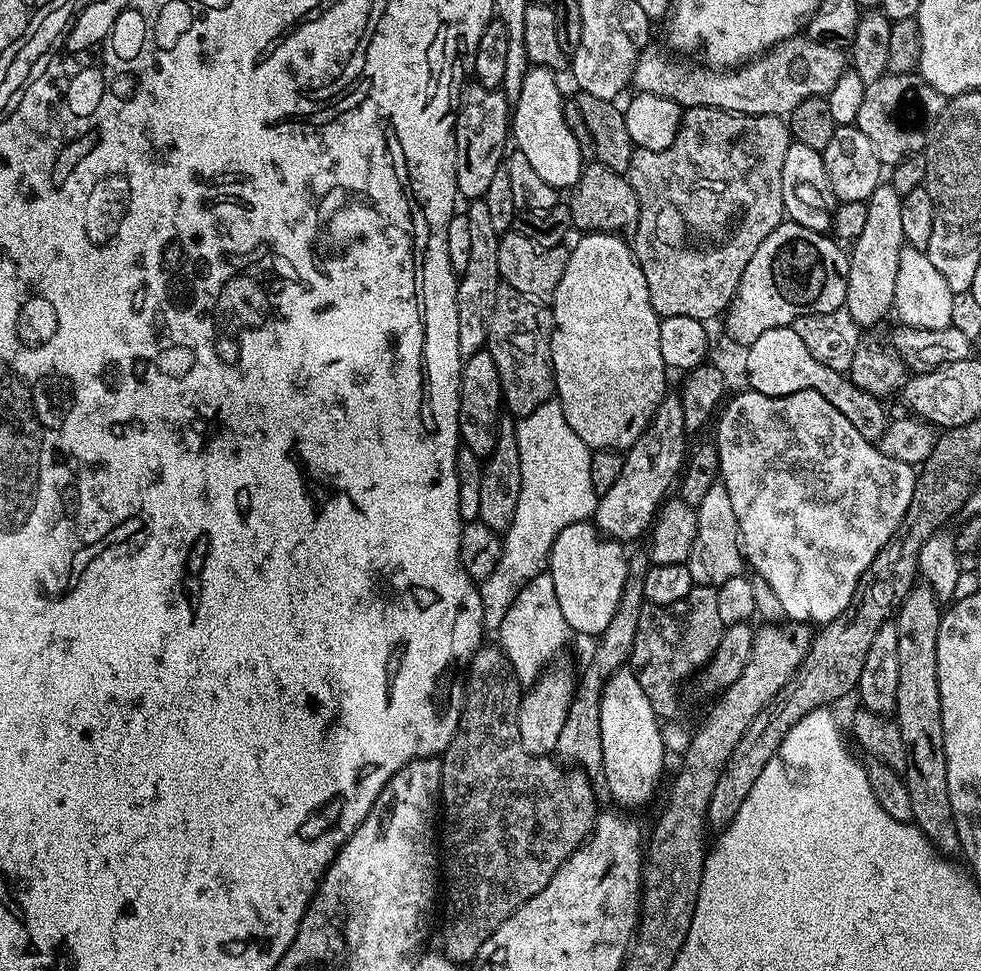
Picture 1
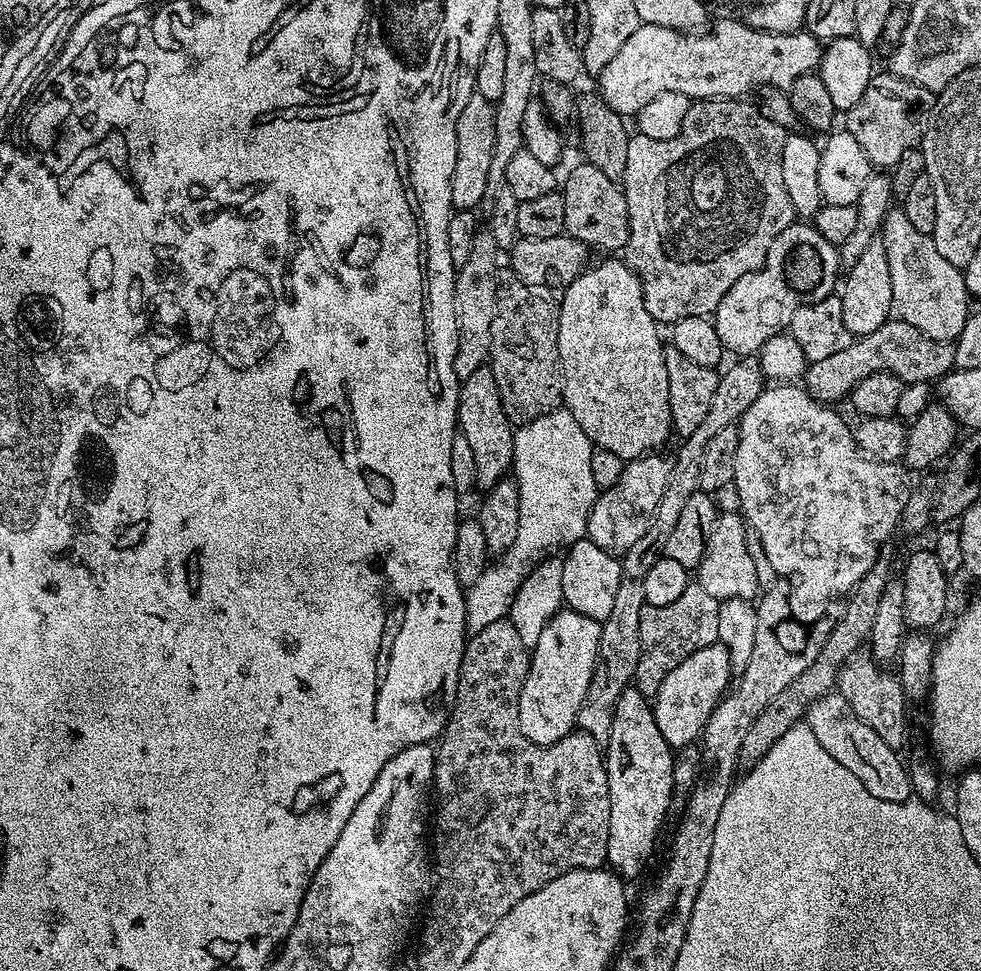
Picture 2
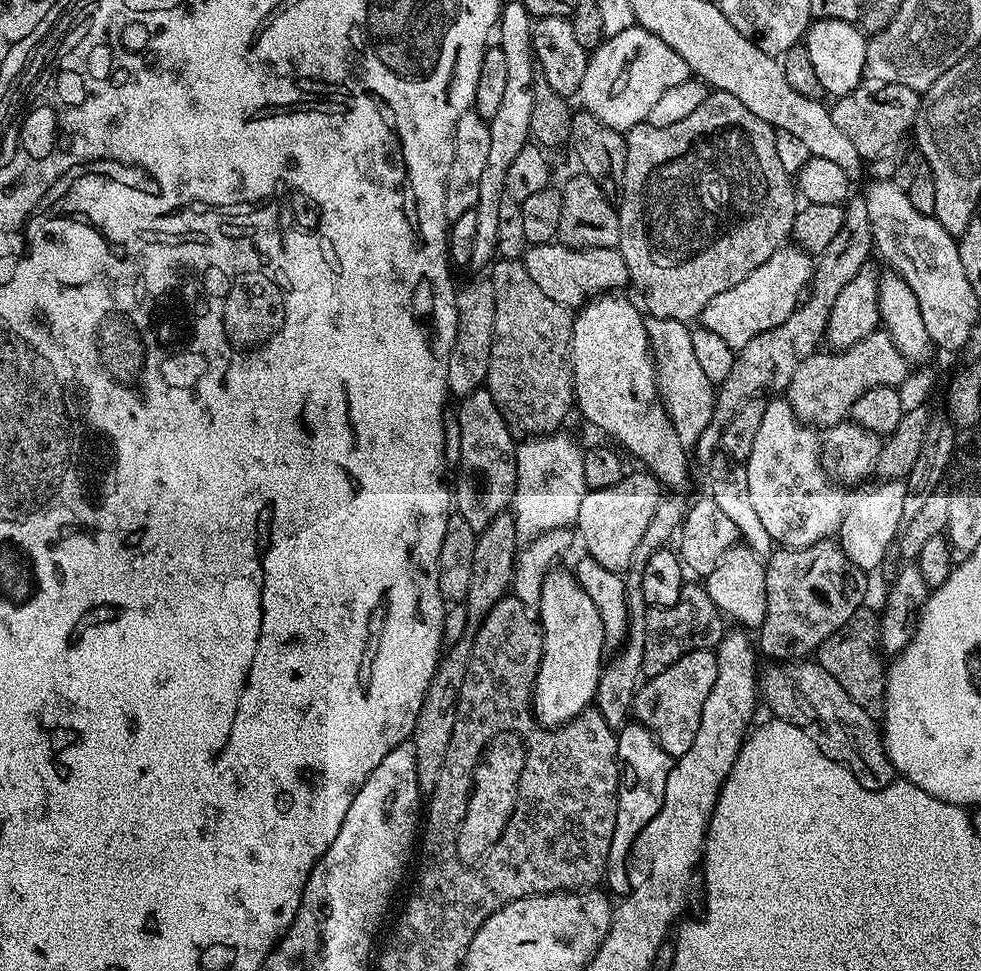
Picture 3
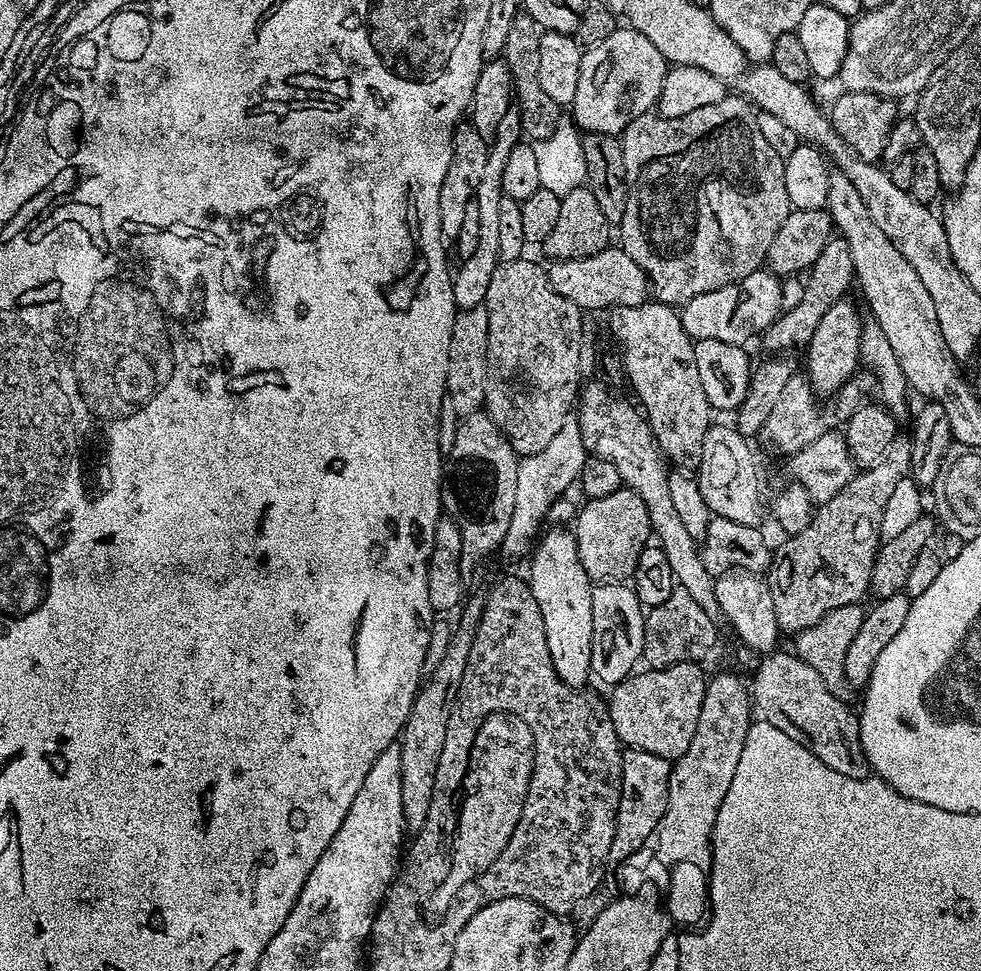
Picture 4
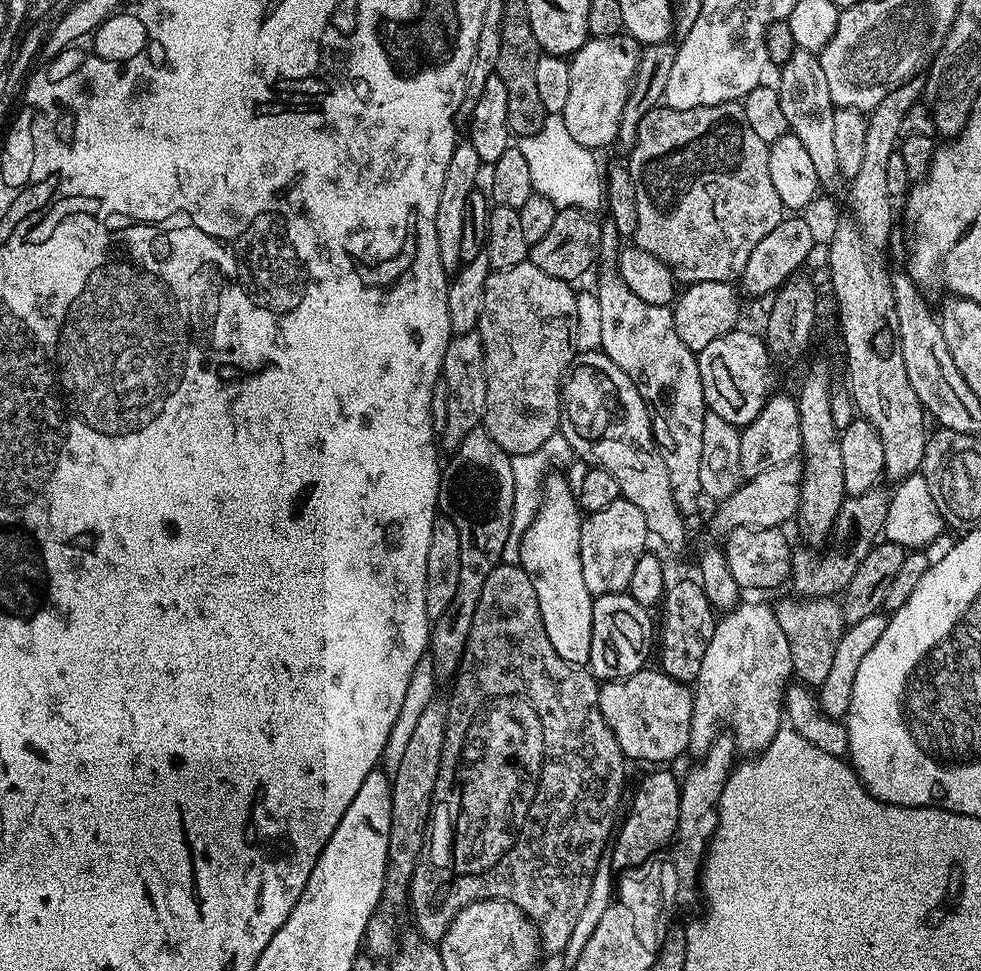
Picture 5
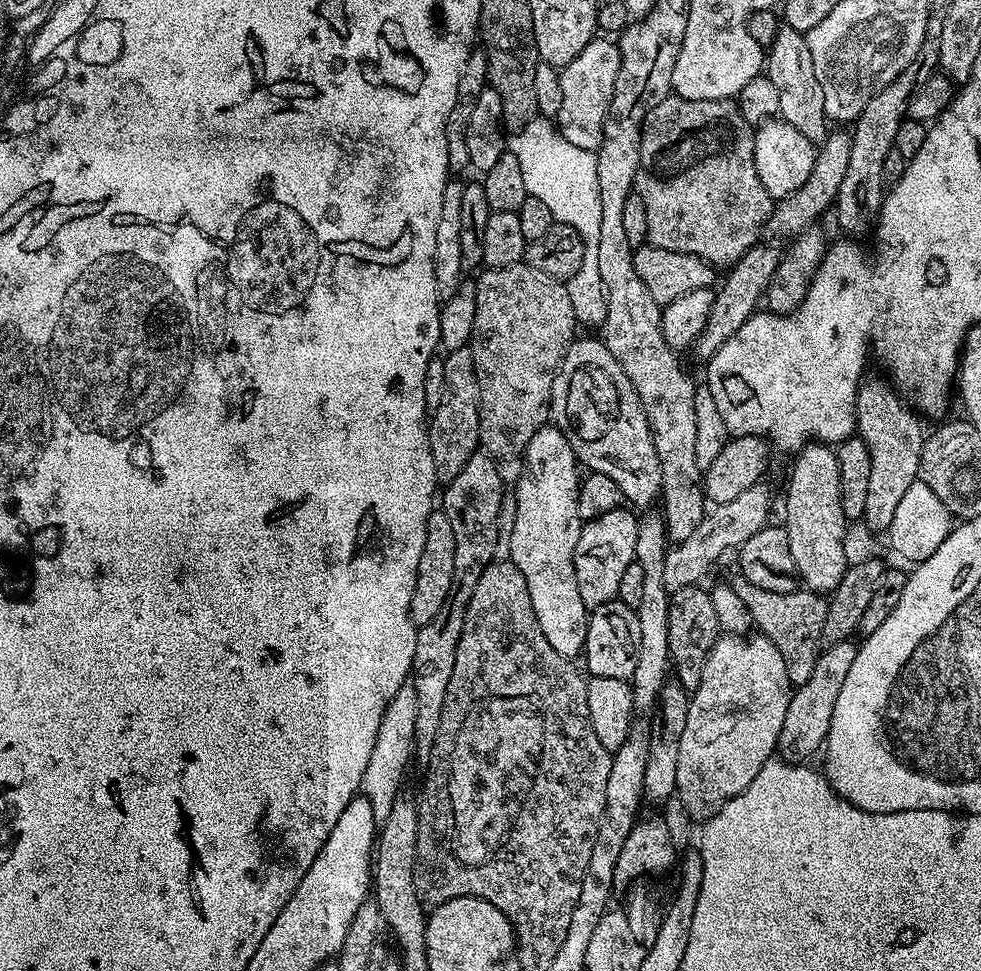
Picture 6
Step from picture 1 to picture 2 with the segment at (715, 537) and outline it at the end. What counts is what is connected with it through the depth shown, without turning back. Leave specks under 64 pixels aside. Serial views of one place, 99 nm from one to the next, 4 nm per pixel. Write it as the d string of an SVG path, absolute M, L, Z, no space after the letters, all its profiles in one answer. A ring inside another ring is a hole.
M721 511L717 515L706 533L704 557L699 568L695 569L694 580L695 583L702 586L702 590L714 594L714 598L719 601L730 598L752 600L761 591L762 576L756 571L754 558L750 558L746 525L743 515L739 511Z

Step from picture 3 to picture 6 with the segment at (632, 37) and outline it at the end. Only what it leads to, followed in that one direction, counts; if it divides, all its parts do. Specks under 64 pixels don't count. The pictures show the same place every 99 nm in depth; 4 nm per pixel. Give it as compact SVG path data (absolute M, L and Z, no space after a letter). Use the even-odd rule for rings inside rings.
M594 38L570 63L559 69L562 82L562 110L558 110L555 123L560 132L573 146L582 146L582 150L595 152L604 137L604 123L610 106L610 98L614 98L614 82L618 82L618 66L620 65L620 45L612 38Z

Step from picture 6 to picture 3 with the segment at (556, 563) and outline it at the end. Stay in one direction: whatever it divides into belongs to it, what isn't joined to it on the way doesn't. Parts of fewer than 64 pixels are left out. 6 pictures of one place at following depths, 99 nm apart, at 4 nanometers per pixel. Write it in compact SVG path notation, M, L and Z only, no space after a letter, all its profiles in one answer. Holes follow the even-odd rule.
M553 570L542 582L538 623L542 632L542 658L532 686L532 715L541 728L561 728L595 701L605 663L604 627L590 594L582 590L571 571Z

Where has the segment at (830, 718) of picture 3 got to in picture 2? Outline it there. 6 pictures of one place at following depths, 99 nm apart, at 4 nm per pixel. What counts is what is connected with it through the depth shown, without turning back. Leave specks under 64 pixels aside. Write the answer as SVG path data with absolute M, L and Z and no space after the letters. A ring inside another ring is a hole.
M833 690L821 700L814 701L806 713L806 723L814 738L822 742L826 754L842 762L842 766L846 766L846 770L850 770L850 774L854 774L854 778L858 778L858 782L862 782L862 786L866 786L866 790L874 794L874 798L899 804L904 800L913 799L908 768L896 757L899 756L897 749L886 746L886 742L882 742L882 738L878 738L878 734L874 734L874 730L870 730L866 722L859 720L839 691Z

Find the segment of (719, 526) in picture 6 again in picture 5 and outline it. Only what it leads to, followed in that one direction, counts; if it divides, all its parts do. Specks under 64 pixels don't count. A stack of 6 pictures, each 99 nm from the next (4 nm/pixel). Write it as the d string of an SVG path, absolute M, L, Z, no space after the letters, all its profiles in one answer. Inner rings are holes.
M795 459L749 477L734 494L717 505L718 510L710 522L711 530L722 538L734 529L770 529L790 522L800 505L802 476L803 463Z

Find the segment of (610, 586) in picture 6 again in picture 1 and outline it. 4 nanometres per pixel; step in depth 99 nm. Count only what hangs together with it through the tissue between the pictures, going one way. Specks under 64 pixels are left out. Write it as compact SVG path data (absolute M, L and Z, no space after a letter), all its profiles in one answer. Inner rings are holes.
M665 395L664 400L658 406L658 410L653 414L652 420L648 424L648 429L640 435L638 442L634 442L623 453L624 465L622 466L622 474L618 478L618 482L614 482L614 486L610 486L610 490L606 490L606 494L599 497L594 523L603 535L613 540L629 542L628 540L638 539L640 535L641 539L651 529L656 513L659 512L661 504L664 503L666 497L671 493L668 491L671 488L673 491L674 485L677 483L678 477L681 475L686 463L684 439L686 439L686 433L684 431L684 419L682 418L682 402L679 395Z

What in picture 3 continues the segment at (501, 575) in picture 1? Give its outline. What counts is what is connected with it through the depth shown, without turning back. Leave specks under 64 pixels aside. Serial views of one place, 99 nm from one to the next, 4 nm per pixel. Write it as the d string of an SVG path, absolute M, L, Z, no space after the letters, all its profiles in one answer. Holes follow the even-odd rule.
M557 430L528 438L517 447L514 515L521 541L529 542L536 536L575 525L582 498L589 491L582 474L584 452L562 433Z

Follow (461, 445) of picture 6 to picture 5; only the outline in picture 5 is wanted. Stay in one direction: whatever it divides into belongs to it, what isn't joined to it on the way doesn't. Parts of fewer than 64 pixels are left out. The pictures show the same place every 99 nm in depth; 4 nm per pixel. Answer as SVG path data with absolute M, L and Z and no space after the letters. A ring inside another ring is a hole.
M479 331L453 335L444 355L443 383L448 383L448 405L444 408L444 444L455 450L466 434L481 427L486 406L486 374L484 373L484 347Z

